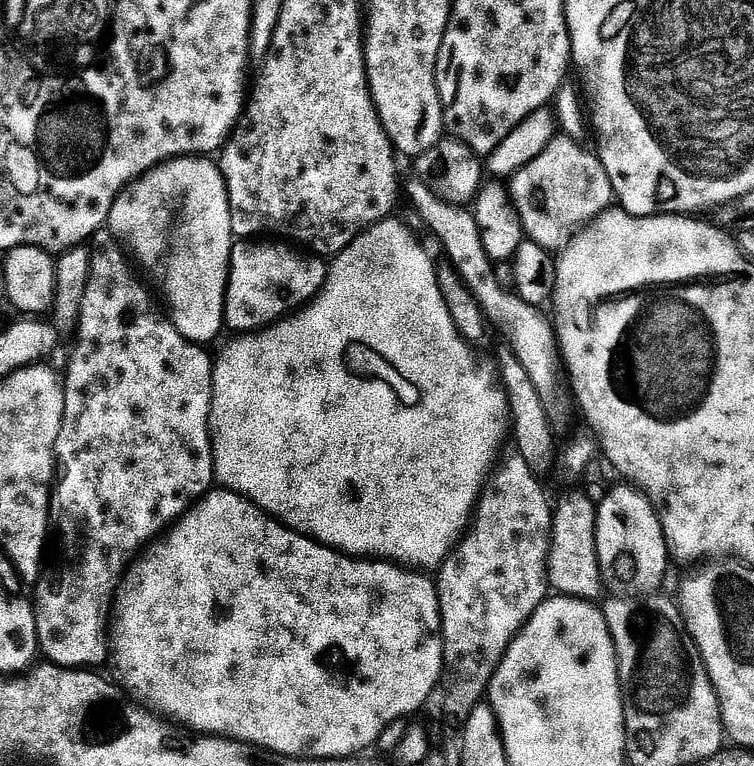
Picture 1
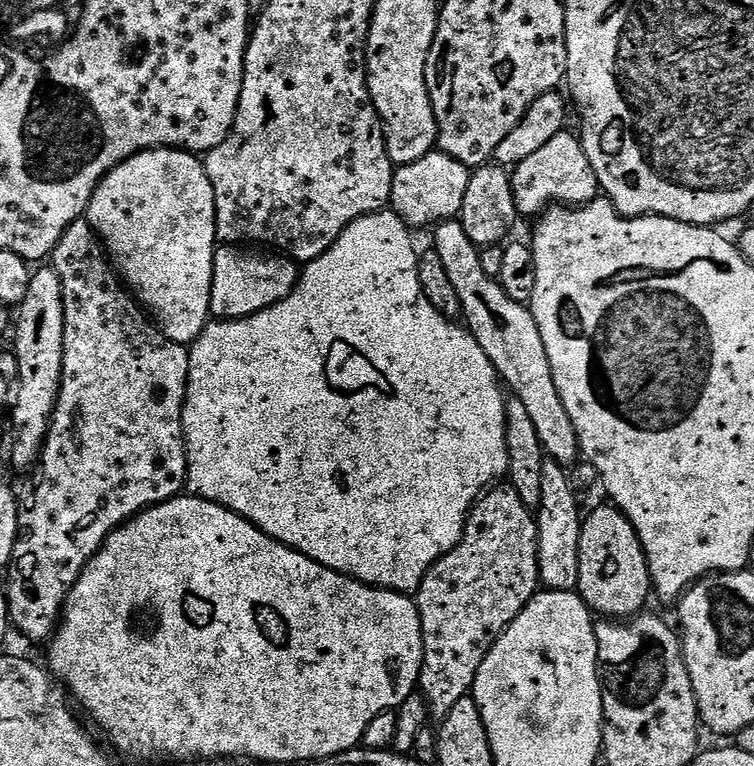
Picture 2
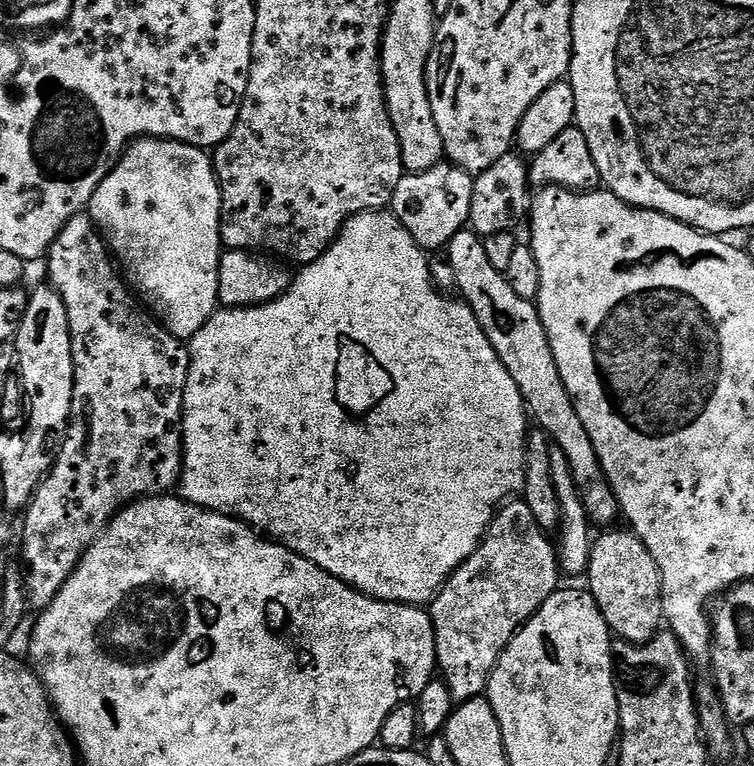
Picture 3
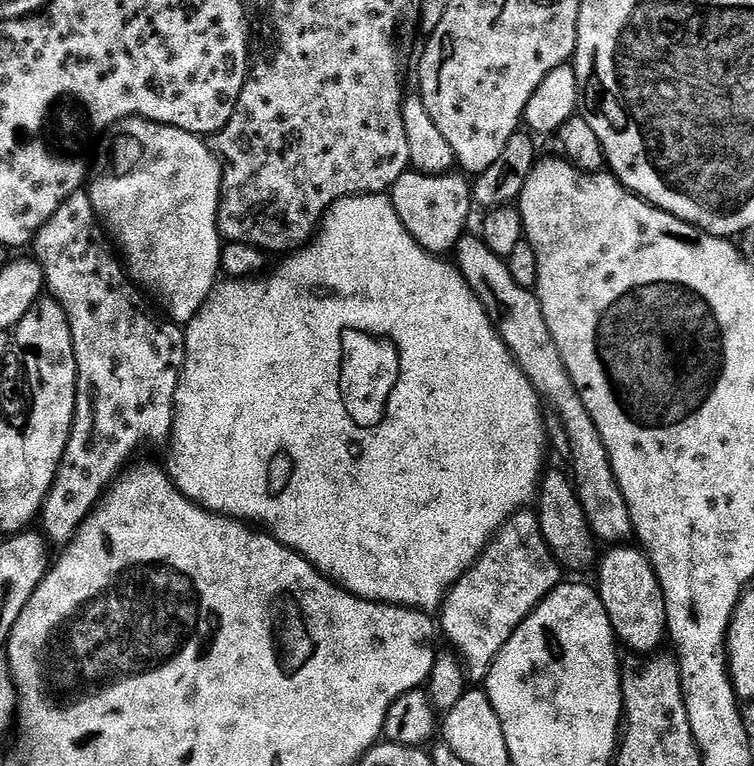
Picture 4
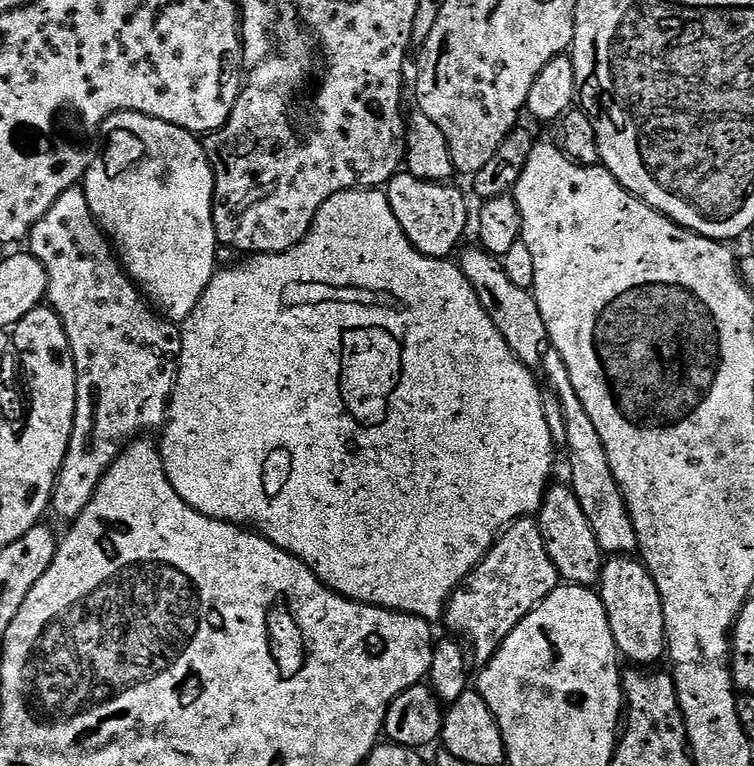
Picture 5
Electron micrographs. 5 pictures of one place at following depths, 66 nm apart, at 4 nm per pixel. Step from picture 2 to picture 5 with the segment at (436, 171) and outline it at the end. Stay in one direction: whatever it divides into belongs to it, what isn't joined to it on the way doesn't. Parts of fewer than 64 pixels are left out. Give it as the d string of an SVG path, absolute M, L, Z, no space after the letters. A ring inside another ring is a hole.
M406 170L397 172L386 185L390 210L394 210L398 226L402 226L408 241L424 256L448 258L461 247L460 239L468 228L468 200L454 185L414 178Z

